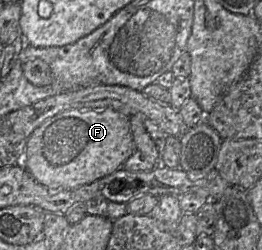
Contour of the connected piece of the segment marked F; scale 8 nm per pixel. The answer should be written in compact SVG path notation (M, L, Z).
M111 108L72 109L47 119L27 137L23 166L48 189L74 189L121 168L133 151L128 117Z

